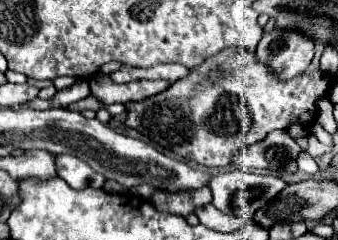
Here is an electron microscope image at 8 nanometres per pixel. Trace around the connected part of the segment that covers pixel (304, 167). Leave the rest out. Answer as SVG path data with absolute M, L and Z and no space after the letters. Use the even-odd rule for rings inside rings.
M302 151L299 154L296 162L298 164L299 170L310 175L315 174L319 170L316 161L305 151Z

